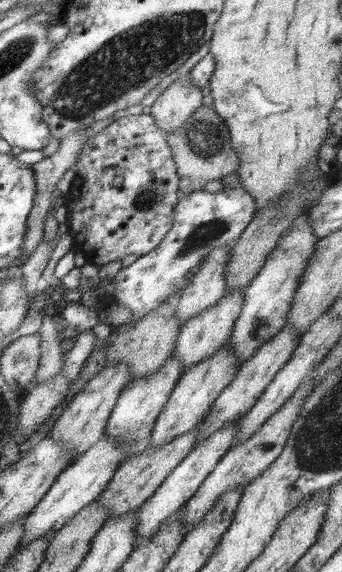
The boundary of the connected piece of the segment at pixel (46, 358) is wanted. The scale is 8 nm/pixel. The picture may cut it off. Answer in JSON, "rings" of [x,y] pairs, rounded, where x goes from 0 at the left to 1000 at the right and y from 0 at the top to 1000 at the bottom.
{"rings":[[[164,552],[126,554],[114,582],[120,586],[120,626],[102,656],[99,671],[146,666],[184,642],[190,628],[178,612],[178,594],[167,591]]]}

